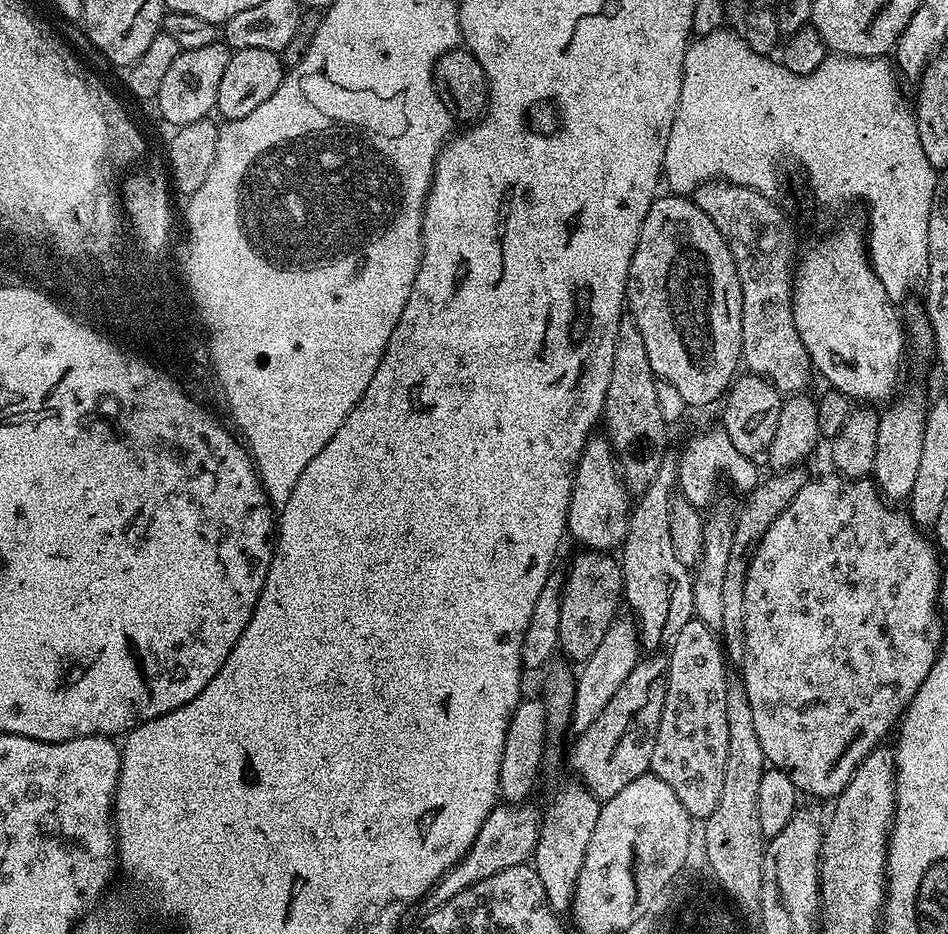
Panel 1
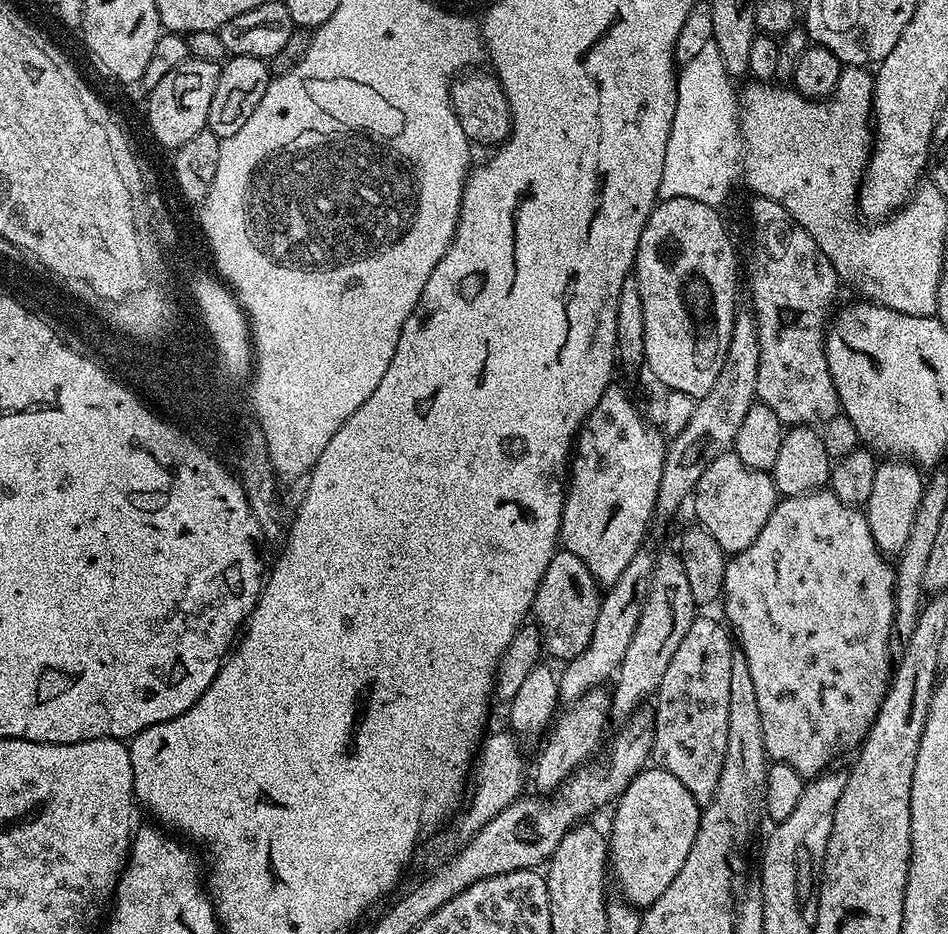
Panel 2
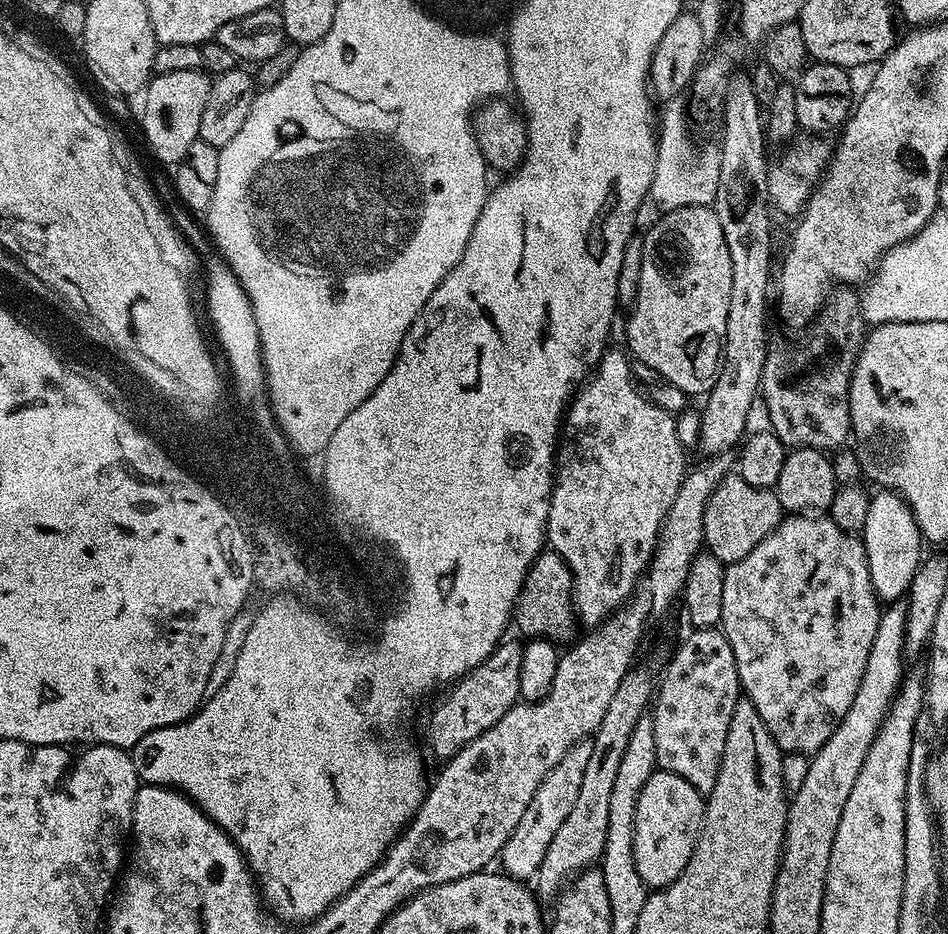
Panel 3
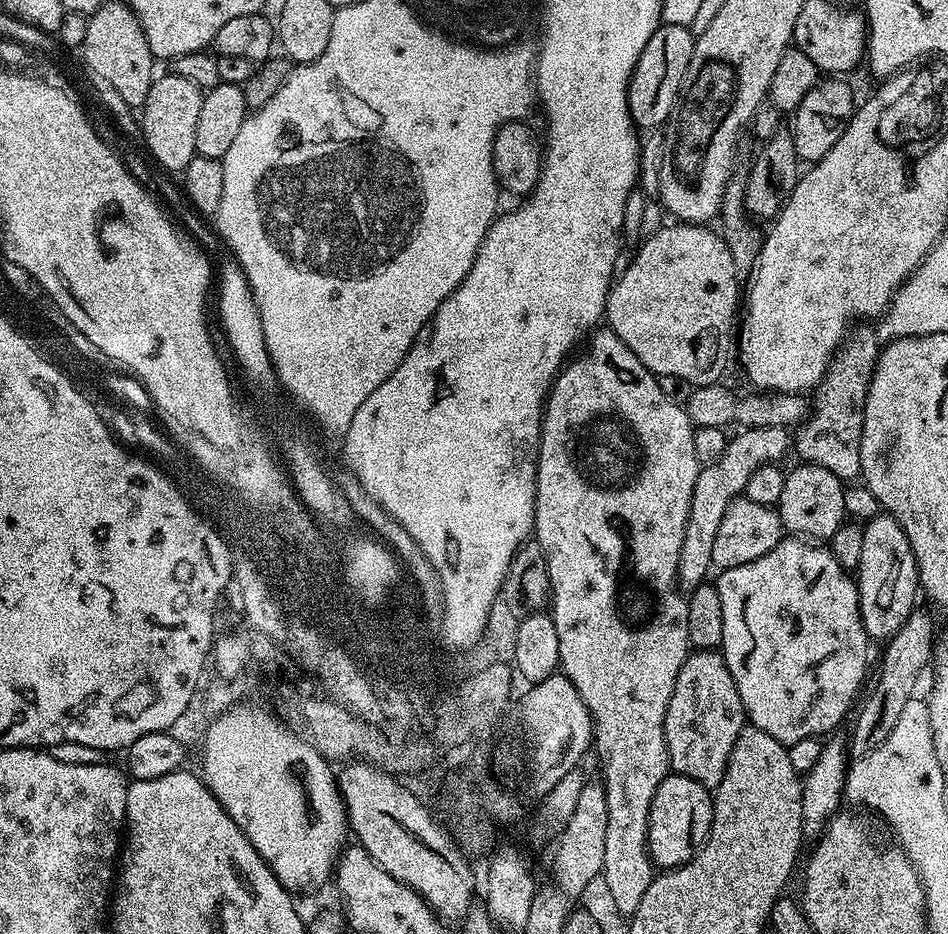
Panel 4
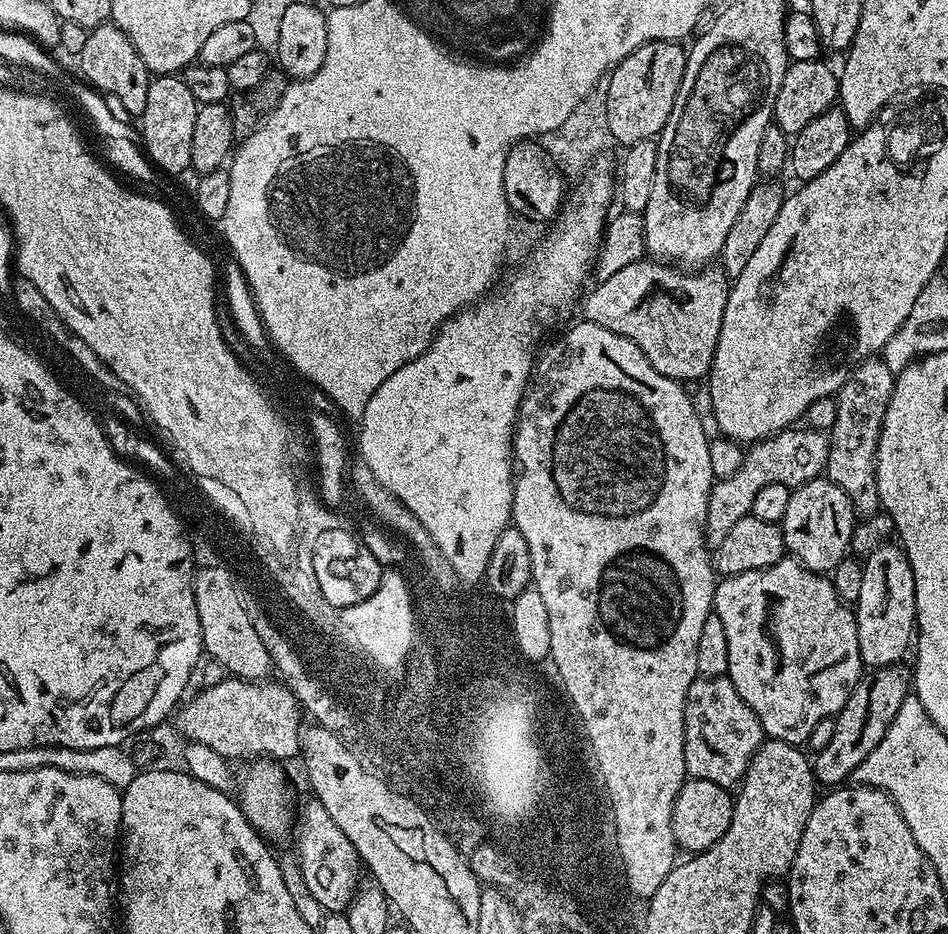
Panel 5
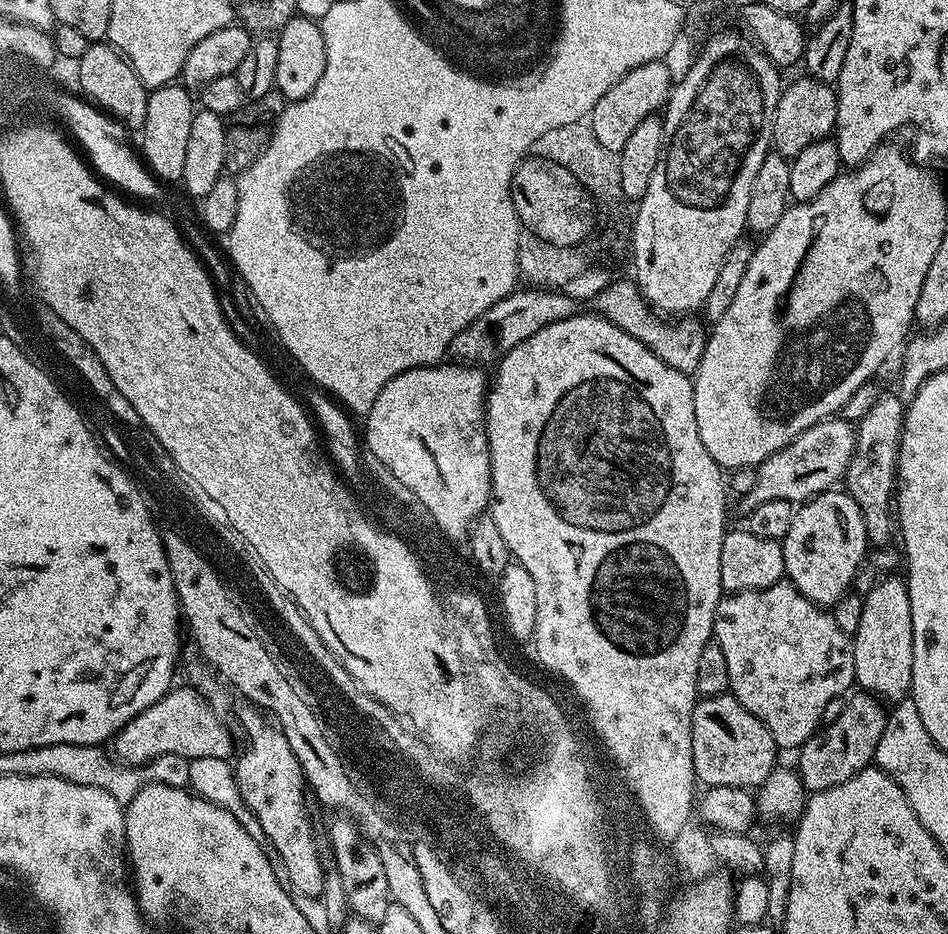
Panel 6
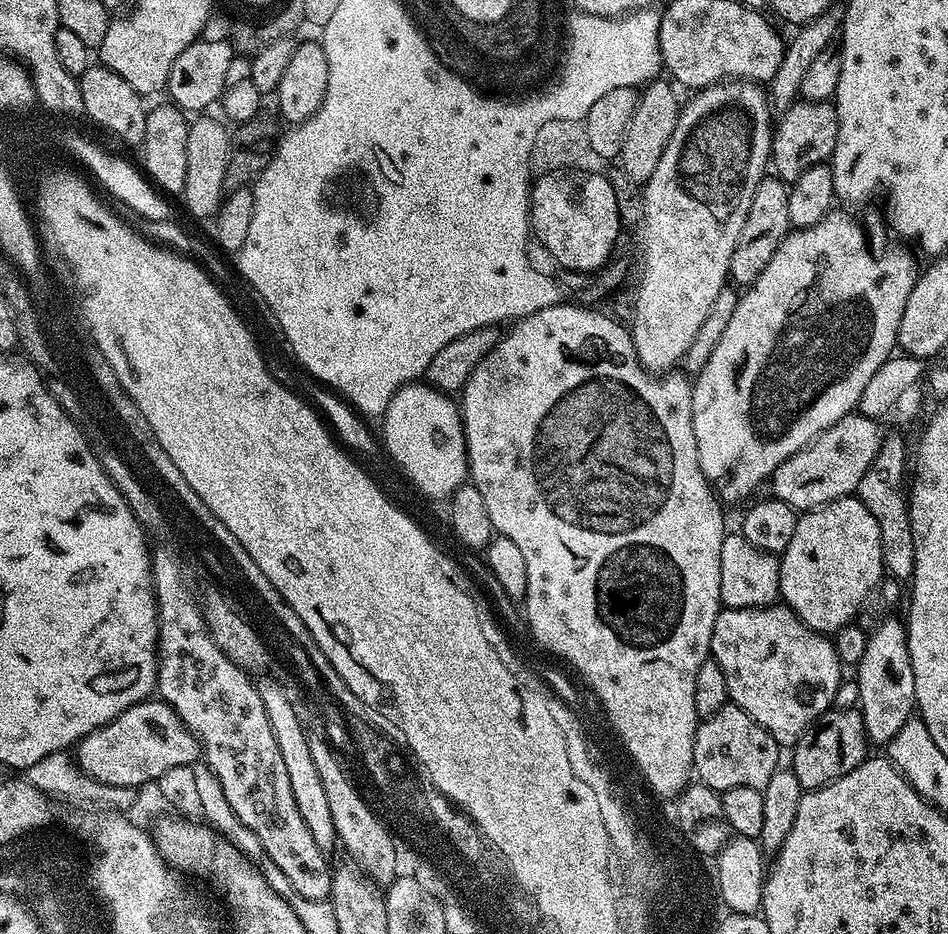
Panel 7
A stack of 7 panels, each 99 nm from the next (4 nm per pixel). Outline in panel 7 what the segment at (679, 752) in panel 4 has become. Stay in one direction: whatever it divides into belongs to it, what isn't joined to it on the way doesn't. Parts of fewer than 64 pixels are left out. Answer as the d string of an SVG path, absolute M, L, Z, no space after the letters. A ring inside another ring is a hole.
M729 702L697 723L692 766L695 775L700 775L697 776L699 783L710 786L715 792L723 794L738 786L763 790L766 782L770 782L770 774L781 767L780 752L782 745L774 742L765 728L758 726L746 710Z

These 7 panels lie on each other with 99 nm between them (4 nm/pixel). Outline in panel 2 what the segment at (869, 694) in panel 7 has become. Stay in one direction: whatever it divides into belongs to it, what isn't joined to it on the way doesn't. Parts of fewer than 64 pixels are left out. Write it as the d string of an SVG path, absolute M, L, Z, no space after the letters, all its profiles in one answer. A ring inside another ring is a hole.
M888 458L885 461L885 464L883 461L876 465L874 486L870 489L866 515L870 534L874 534L878 550L885 554L899 554L906 546L906 540L910 538L910 529L914 527L914 514L918 514L926 480L923 475L920 477L921 469L911 459Z

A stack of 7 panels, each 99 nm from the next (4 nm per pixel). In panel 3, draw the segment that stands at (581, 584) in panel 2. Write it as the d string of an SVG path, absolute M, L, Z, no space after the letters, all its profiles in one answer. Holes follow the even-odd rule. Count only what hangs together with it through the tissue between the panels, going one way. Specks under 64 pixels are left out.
M542 550L534 558L522 582L520 596L516 599L514 624L525 632L525 637L549 640L556 646L567 645L577 635L578 617L576 605L572 602L572 572L558 553Z

